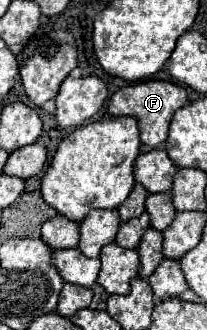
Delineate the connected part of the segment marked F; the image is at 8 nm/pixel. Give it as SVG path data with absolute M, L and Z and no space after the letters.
M142 81L136 85L126 85L118 89L110 99L108 99L108 113L114 117L136 117L138 119L138 129L140 129L140 141L150 147L158 147L160 143L166 141L168 137L168 127L170 119L176 109L184 107L188 103L186 89L170 83L170 81Z

